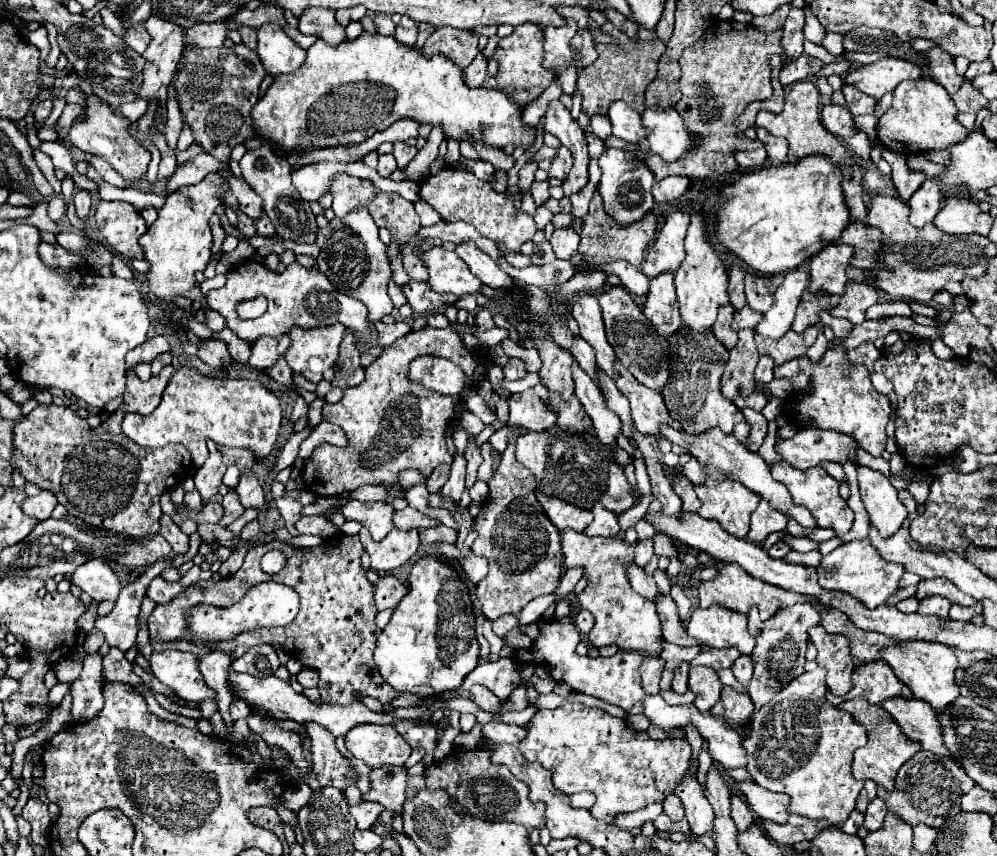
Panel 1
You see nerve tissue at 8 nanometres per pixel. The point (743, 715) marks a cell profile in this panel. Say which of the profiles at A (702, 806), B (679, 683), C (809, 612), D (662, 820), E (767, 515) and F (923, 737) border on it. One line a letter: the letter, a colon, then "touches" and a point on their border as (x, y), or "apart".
A: apart
B: apart
C: touches (752, 703)
D: apart
E: apart
F: apart

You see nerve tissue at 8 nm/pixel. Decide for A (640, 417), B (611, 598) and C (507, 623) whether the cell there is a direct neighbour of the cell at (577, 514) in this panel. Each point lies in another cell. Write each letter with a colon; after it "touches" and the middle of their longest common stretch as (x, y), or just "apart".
A: apart
B: touches (572, 528)
C: apart

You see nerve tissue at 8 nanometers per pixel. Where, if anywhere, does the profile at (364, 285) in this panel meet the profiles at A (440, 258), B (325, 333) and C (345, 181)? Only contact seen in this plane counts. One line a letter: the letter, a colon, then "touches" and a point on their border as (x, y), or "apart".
A: apart
B: apart
C: touches (359, 207)

